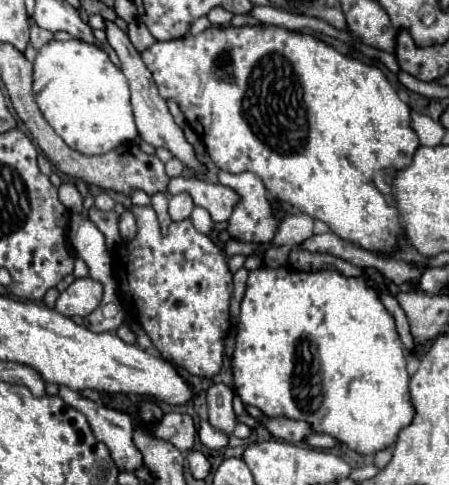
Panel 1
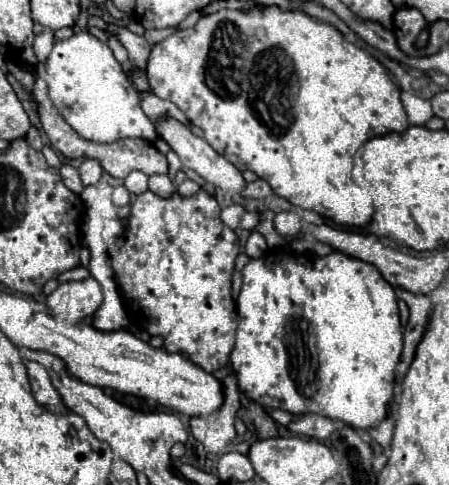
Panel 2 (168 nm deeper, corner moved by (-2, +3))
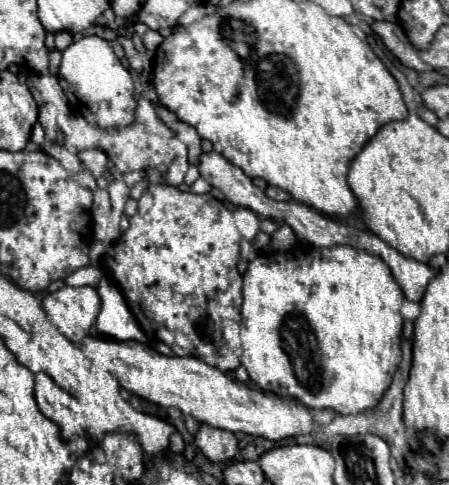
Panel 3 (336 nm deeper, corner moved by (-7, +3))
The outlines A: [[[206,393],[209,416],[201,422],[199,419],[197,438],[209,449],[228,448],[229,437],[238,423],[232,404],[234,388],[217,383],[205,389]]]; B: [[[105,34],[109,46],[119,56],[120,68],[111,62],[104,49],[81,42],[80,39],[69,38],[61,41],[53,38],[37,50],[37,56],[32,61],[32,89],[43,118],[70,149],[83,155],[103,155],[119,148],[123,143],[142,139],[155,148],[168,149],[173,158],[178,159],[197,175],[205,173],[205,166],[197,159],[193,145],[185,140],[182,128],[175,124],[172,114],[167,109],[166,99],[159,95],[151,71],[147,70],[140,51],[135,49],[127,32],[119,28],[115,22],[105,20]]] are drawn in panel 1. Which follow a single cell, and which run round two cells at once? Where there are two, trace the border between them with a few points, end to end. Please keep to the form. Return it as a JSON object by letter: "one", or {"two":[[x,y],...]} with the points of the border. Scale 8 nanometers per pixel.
{"A":{"two":[[206,418],[218,430],[229,435]]},"B":{"two":[[120,68],[119,70],[128,83],[129,100],[139,138]]}}

